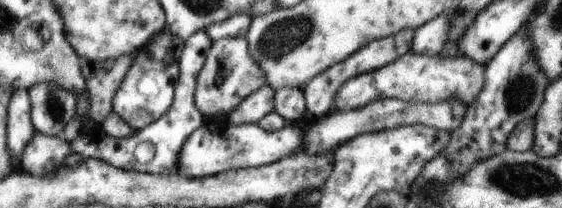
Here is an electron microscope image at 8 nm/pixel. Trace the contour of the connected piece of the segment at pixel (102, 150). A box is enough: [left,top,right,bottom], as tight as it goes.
[70,30,212,174]

